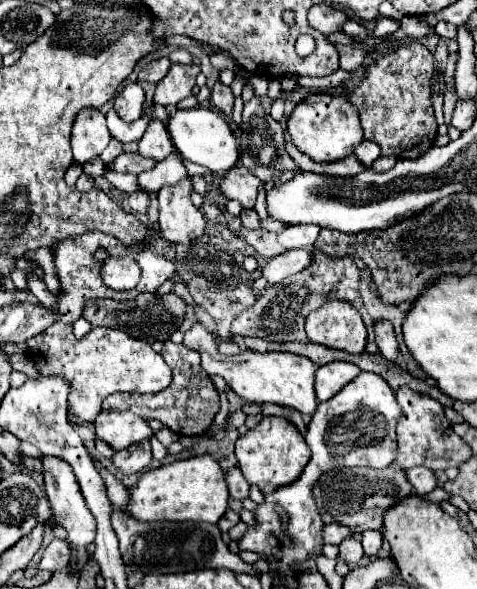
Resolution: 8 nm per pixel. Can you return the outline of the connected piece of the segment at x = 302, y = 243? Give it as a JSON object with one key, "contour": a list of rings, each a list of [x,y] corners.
{"contour":[[[313,225],[285,227],[279,233],[279,243],[283,249],[307,249],[307,251],[311,251],[319,231],[321,231],[321,227],[313,227]]]}

